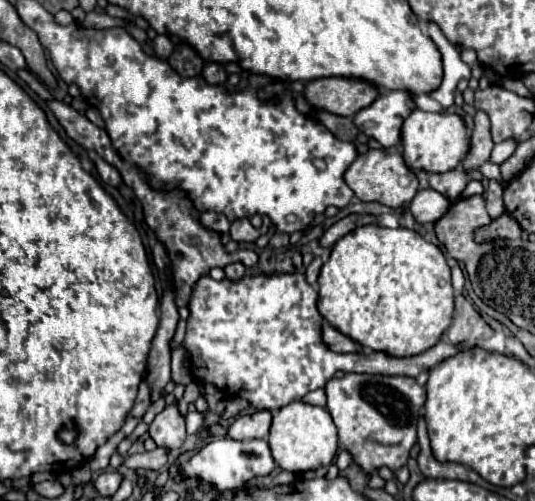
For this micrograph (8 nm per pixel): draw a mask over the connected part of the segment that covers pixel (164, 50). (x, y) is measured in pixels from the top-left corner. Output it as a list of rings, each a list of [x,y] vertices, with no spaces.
[[[158,35],[154,39],[154,51],[156,51],[158,59],[168,59],[172,55],[172,51],[174,51],[174,45],[166,35]]]

